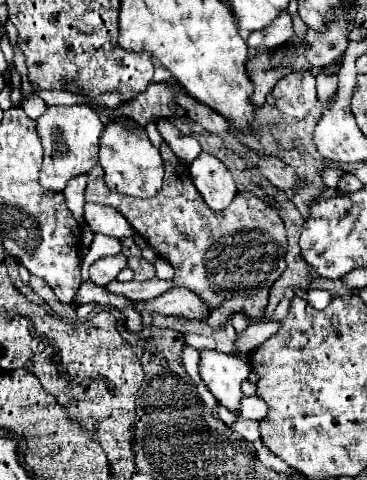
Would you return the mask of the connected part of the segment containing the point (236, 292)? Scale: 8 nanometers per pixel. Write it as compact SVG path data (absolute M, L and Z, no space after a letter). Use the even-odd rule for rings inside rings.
M162 143L160 155L164 159L166 175L164 175L164 185L162 191L150 199L138 199L138 197L128 197L120 193L112 193L104 179L90 179L86 187L86 201L92 203L104 203L114 209L118 209L130 225L148 241L148 245L156 251L158 257L168 259L168 263L174 267L174 285L176 287L186 287L200 295L204 299L204 305L208 307L210 315L206 323L214 329L224 327L234 313L244 313L250 321L260 321L264 319L264 309L268 305L268 293L272 283L282 275L286 261L286 229L278 213L268 207L262 199L258 199L252 193L238 193L234 201L224 209L222 213L214 213L206 207L204 199L192 185L188 167L176 159L176 155L170 151L168 143Z

